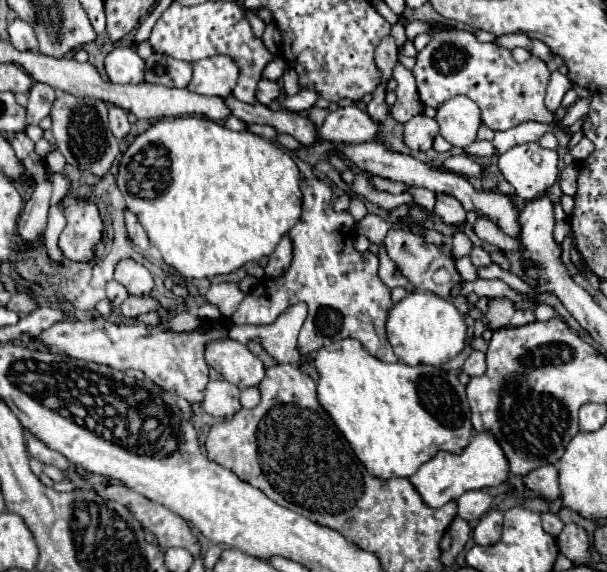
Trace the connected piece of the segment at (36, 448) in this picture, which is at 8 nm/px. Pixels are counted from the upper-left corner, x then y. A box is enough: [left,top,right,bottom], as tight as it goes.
[25,431,71,469]

